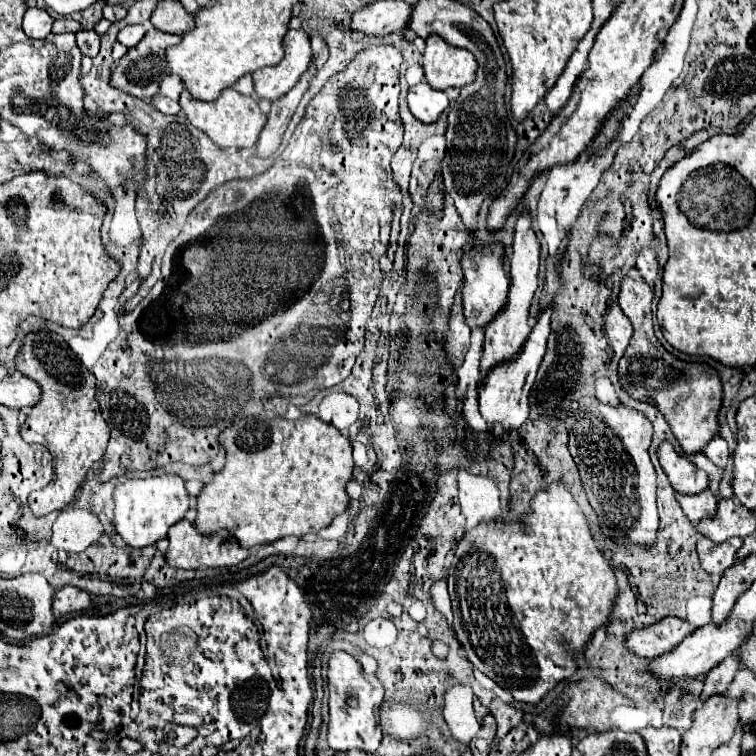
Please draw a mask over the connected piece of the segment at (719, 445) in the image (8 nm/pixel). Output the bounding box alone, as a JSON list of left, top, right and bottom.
[703,437,729,467]

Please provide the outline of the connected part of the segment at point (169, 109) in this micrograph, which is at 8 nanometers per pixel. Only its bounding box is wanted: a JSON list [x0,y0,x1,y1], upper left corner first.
[151,97,181,115]

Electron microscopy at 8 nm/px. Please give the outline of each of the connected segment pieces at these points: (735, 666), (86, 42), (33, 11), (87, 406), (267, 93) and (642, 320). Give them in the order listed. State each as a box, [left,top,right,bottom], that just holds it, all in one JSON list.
[[703,655,741,701],[77,29,99,57],[23,7,53,39],[15,331,109,517],[253,29,311,101],[619,277,723,455]]

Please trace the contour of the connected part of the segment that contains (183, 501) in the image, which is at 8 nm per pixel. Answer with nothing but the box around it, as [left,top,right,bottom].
[115,475,189,547]

